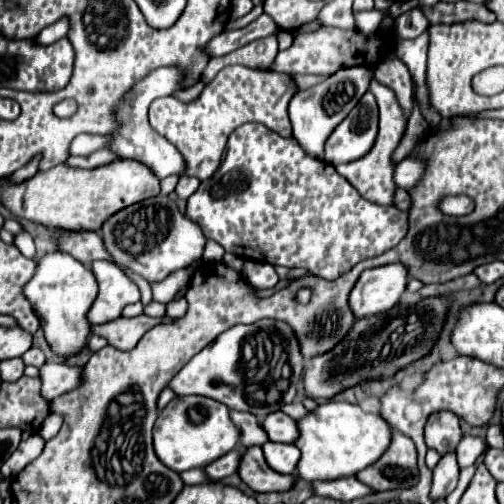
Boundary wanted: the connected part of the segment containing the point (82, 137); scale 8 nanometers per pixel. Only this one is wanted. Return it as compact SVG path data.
M79 134L71 144L71 156L87 156L95 150L107 148L107 142L111 142L111 134L99 136L99 134Z

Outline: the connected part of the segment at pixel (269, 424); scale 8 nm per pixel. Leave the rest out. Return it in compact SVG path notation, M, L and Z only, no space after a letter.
M273 412L265 418L263 428L267 430L267 436L271 442L285 442L293 444L295 438L299 438L299 428L293 418L289 418L283 412Z

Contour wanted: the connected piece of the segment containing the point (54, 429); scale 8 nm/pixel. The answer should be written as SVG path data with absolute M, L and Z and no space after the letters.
M51 414L51 418L47 418L47 420L43 422L43 428L41 428L39 434L41 434L45 440L49 440L49 438L53 438L53 436L59 432L61 424L63 424L63 416L61 416L61 414Z

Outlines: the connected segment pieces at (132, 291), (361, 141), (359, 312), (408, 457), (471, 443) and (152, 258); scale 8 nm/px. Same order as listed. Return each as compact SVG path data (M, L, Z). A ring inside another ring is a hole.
M95 260L91 264L91 272L99 284L99 294L87 312L87 320L91 324L103 324L121 316L121 310L127 304L139 302L137 284L113 262Z
M365 92L359 104L329 136L325 144L325 162L337 166L363 158L363 154L367 154L367 150L371 150L375 144L377 126L379 110L375 96L371 92Z
M385 264L365 270L349 294L349 306L355 318L371 316L393 308L407 284L403 264Z
M393 432L393 442L387 452L369 468L361 470L357 478L373 490L405 490L415 486L419 476L417 450L411 438Z
M463 436L463 440L459 442L459 448L457 448L457 462L459 462L459 468L467 468L471 466L479 454L485 450L485 442L481 438L475 438L475 436Z
M161 194L115 212L101 226L101 236L107 252L117 264L143 276L151 284L161 282L169 274L187 268L191 262L199 260L205 246L205 236L201 228L185 214L181 214L171 198Z

